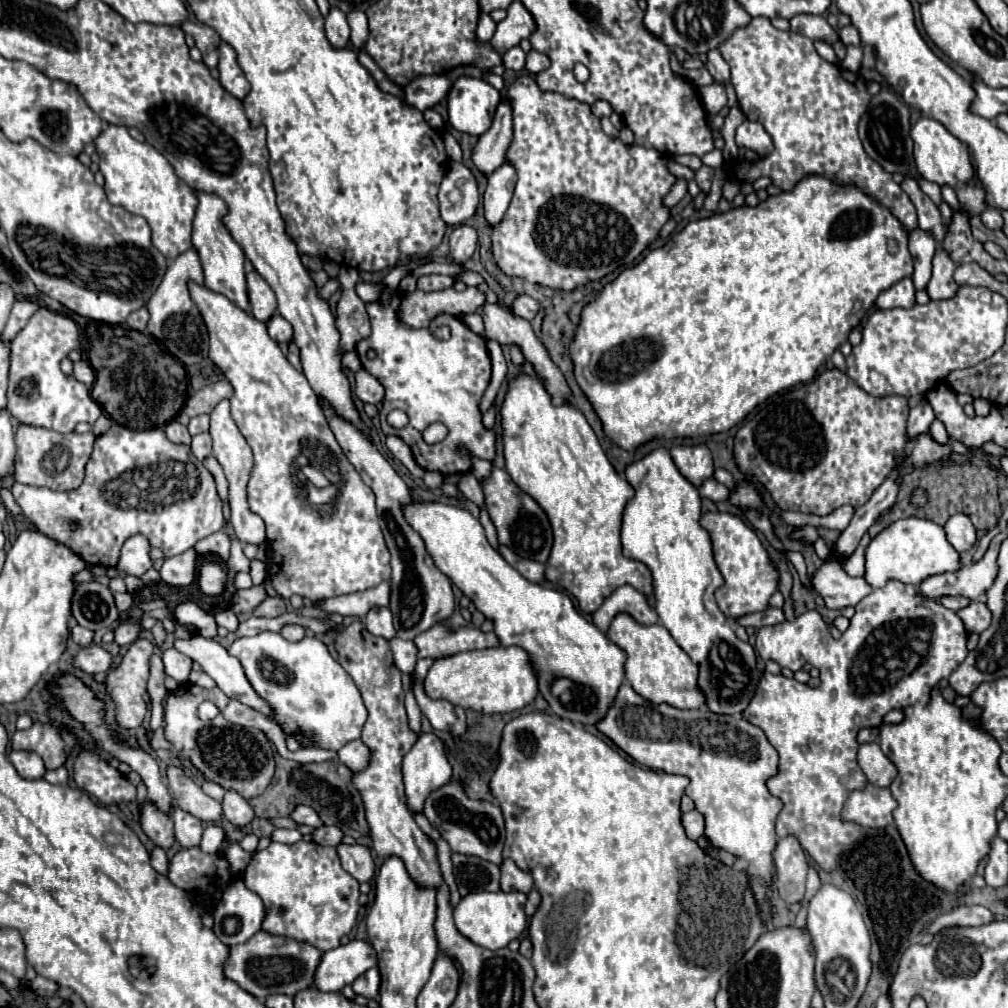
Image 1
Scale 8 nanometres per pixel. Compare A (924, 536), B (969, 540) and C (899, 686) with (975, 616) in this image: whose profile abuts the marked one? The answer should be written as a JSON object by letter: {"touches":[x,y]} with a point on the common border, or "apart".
{"A":"apart","B":"apart","C":{"touches":[962,621]}}

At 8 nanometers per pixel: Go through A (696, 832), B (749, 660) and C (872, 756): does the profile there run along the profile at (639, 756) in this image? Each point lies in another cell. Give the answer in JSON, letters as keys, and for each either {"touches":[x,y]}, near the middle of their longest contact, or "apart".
{"A":{"touches":[704,819]},"B":{"touches":[721,713]},"C":"apart"}

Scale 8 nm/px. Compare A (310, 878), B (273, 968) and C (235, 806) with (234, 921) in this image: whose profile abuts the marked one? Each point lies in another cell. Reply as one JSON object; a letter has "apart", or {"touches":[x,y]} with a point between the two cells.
{"A":{"touches":[257,896]},"B":{"touches":[247,939]},"C":"apart"}

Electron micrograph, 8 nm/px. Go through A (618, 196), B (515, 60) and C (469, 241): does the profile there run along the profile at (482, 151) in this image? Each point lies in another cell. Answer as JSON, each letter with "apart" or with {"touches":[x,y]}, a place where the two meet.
{"A":{"touches":[512,124]},"B":"apart","C":"apart"}

